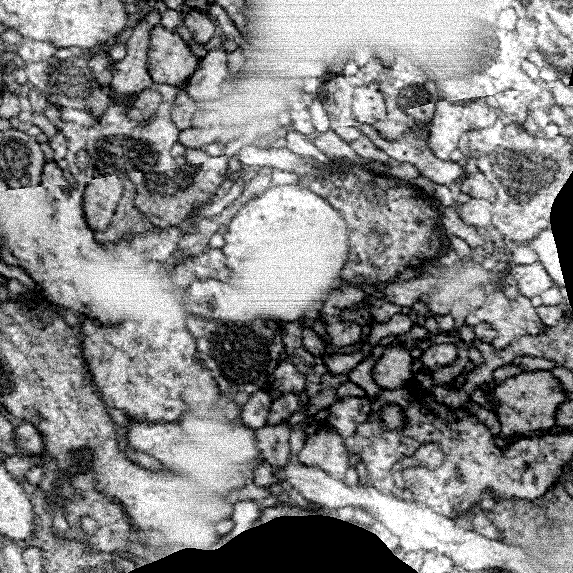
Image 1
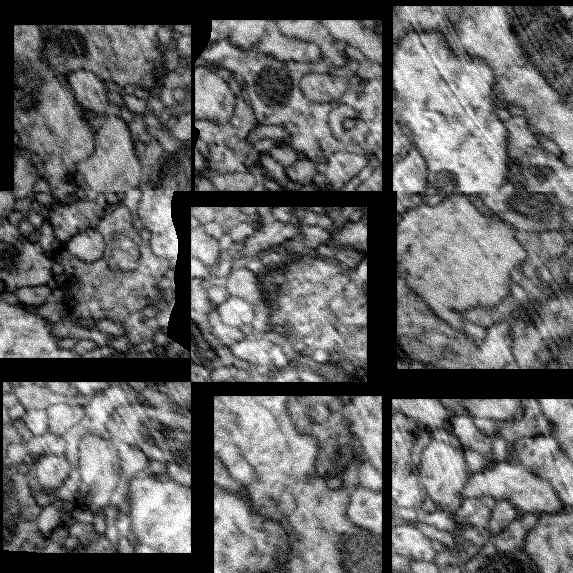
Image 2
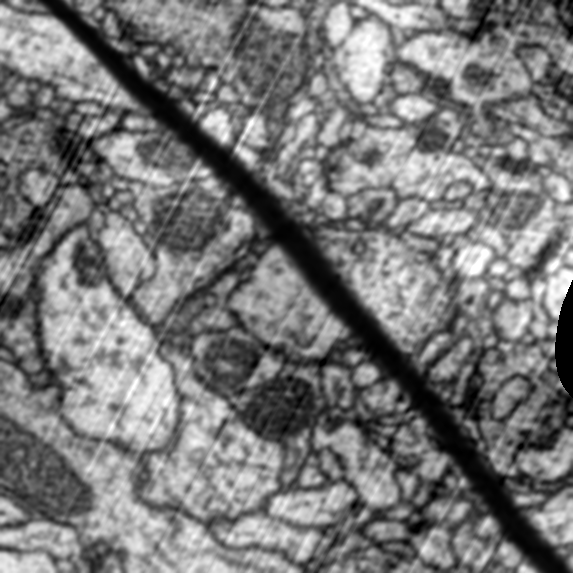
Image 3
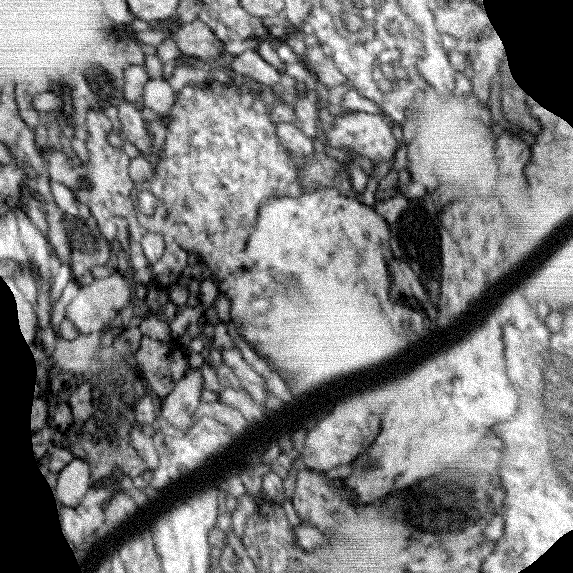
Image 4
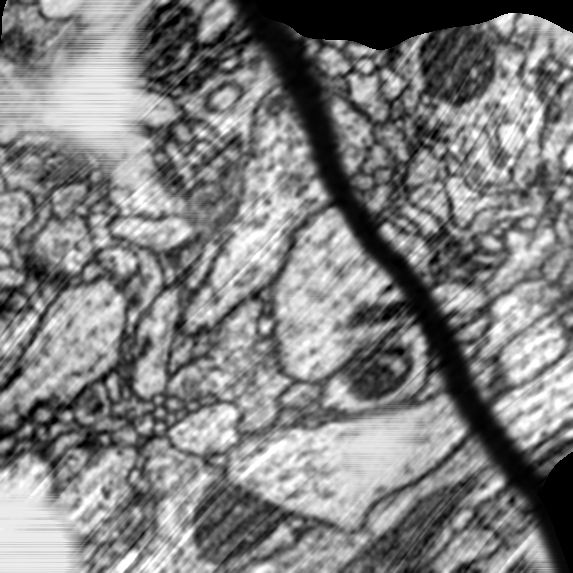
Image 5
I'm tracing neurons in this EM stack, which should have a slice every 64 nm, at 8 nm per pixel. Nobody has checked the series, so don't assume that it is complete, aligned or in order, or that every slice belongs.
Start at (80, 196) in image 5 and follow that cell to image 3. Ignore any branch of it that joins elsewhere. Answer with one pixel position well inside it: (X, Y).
(191, 79)

